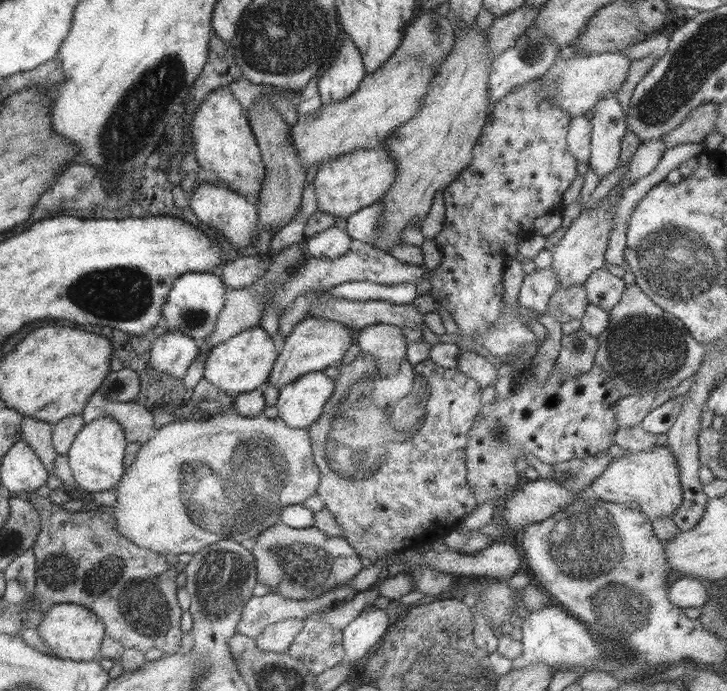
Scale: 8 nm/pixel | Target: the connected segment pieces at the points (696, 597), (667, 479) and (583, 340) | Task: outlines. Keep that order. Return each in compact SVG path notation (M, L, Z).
M683 576L669 588L669 599L680 608L698 608L709 599L704 580L693 576Z
M665 442L657 444L650 452L629 452L623 457L615 458L587 491L593 498L623 504L632 510L643 512L652 521L673 515L683 501L679 468Z
M579 329L563 336L557 358L558 368L566 374L580 376L595 365L595 356L599 348L599 339Z

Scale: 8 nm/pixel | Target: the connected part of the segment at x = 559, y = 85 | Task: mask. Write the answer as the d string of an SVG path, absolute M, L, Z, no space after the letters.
M604 53L600 55L576 56L574 59L561 59L548 69L548 72L541 76L543 82L541 91L543 95L552 101L557 107L563 108L573 117L578 117L594 111L598 104L597 100L603 96L609 96L613 92L617 93L621 89L621 84L626 80L632 59L621 53Z

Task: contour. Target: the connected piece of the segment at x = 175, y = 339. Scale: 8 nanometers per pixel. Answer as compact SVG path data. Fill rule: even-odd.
M167 330L156 338L151 350L152 366L173 380L185 377L191 362L199 355L200 342L184 332Z

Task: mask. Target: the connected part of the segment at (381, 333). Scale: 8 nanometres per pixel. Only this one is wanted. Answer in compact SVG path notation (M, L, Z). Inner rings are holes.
M376 324L362 329L356 343L362 352L377 358L382 378L387 374L396 374L400 362L407 355L407 339L402 330L388 324Z

